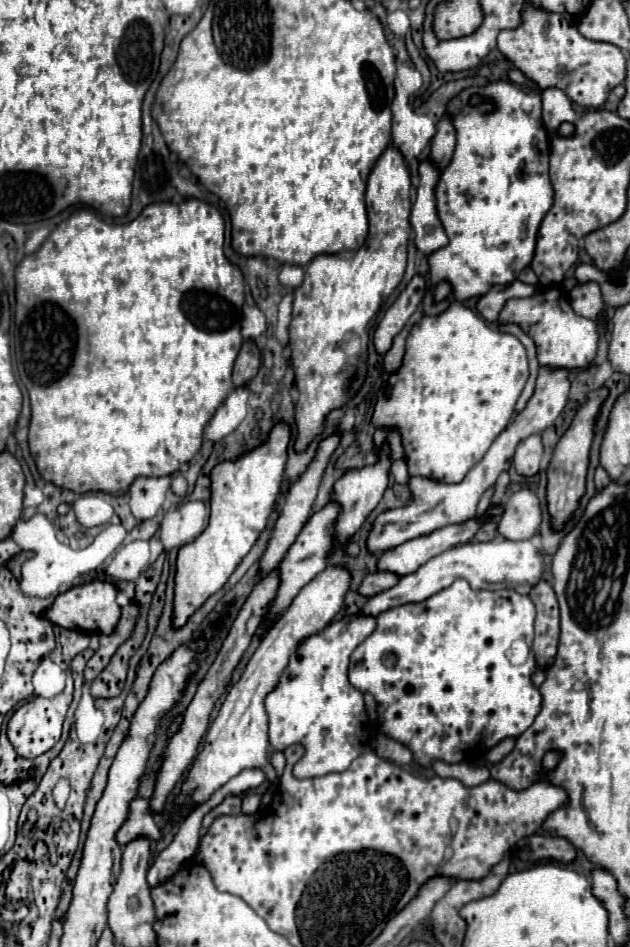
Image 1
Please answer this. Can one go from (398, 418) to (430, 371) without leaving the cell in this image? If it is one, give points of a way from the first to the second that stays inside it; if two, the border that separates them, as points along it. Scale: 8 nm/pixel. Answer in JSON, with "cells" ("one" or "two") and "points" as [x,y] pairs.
{"cells":"one","points":[[402,414],[408,366]]}

